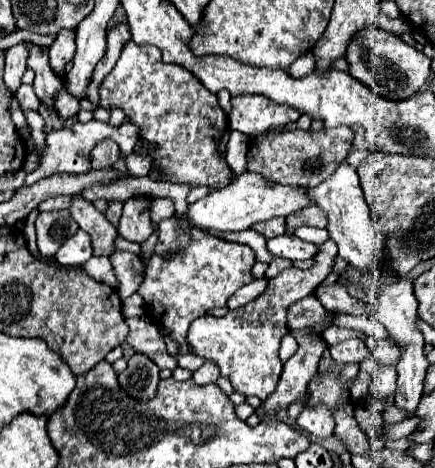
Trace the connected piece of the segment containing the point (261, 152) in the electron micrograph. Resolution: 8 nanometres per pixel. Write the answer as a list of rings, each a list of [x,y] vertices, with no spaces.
[[[338,126],[332,130],[322,128],[320,132],[304,132],[292,130],[276,134],[266,140],[252,140],[248,148],[248,170],[262,174],[270,182],[310,188],[324,182],[332,172],[336,172],[338,164],[346,160],[352,150],[352,130],[348,126]]]

